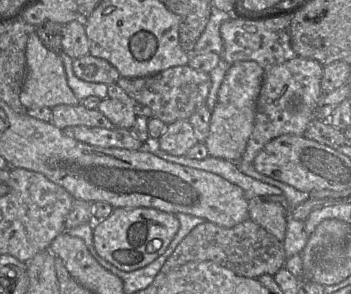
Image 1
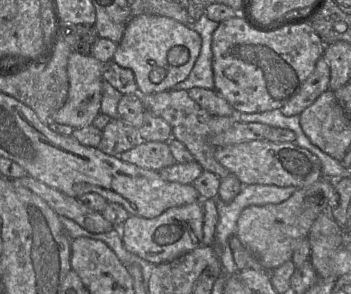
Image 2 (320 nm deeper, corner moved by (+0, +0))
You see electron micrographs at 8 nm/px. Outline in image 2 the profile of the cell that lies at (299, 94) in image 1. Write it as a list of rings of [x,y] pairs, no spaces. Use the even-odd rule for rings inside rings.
[[[321,56],[311,75],[302,84],[298,93],[293,96],[280,111],[285,116],[299,115],[310,106],[323,92],[329,89],[330,70],[326,59]]]

